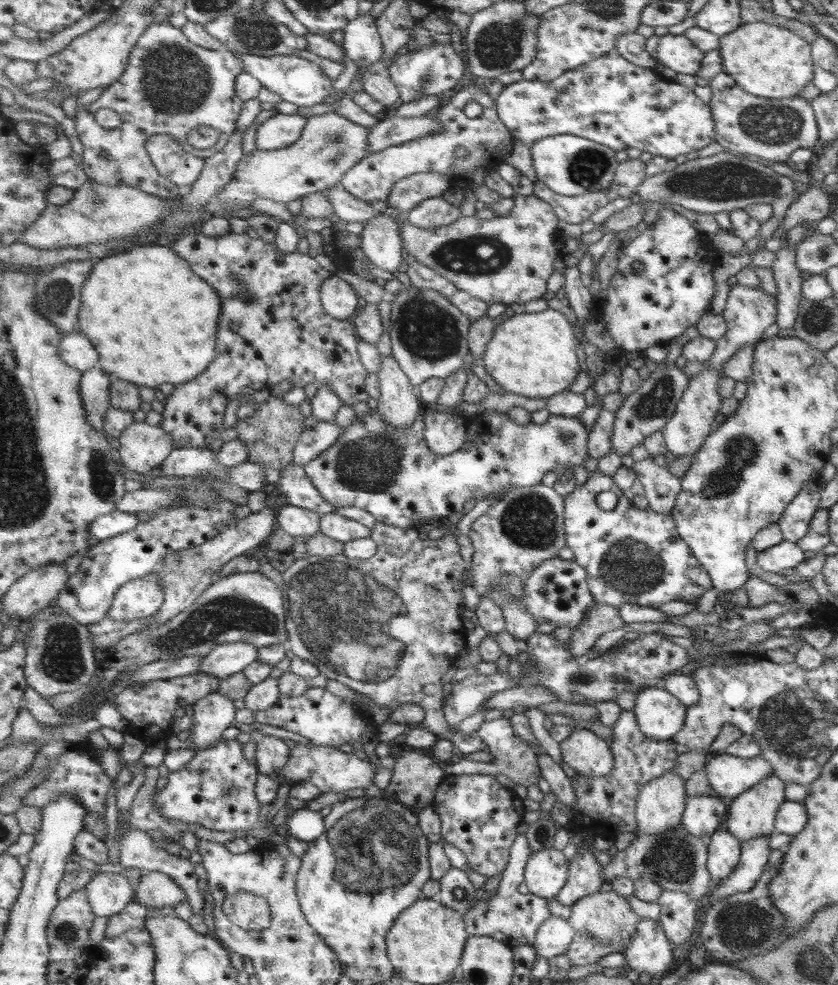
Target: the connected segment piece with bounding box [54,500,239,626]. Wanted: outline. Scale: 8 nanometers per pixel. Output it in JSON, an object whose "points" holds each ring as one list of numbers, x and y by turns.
{"points":[[221,500,213,510,191,508,191,504,175,506,173,510,159,511,152,520,141,522,131,532,123,532,121,536,99,542,83,556,78,571,70,575,69,582,61,591,54,607,61,608,85,626,102,621,108,616,115,594,118,594,123,585,159,570,163,559,172,550,185,550,193,545,213,541,219,535,219,524,224,524,227,528,239,521,235,516,237,506,231,500]]}

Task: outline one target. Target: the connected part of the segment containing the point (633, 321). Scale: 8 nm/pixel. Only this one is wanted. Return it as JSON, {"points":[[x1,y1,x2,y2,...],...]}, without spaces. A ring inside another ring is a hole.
{"points":[[667,207,659,211,655,224,648,229,641,229,639,236,632,241,625,241,618,252,618,269,606,288,606,300,602,303,602,320,604,328,612,336,619,349,626,352,645,352,662,343,669,344,673,338,684,340,692,334,702,314,708,312,709,302,713,296,711,280,711,262,701,256,697,244,695,226,677,207],[639,262,644,266,640,273,633,270,633,264]]}

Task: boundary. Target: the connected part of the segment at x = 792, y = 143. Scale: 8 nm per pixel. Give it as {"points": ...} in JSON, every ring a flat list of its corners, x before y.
{"points":[[723,71,708,80,711,97,708,105,715,114,714,141,725,151,765,163,789,163,790,154,797,148,814,150,818,134,811,103,799,95,782,99,759,98,744,91]]}

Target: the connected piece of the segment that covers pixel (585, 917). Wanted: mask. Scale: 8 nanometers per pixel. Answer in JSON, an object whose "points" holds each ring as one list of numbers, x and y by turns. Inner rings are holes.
{"points":[[605,888,591,896,581,898,571,907,571,924,575,927,576,934,589,934,599,943,618,943,619,953,627,952,629,944,635,938,639,921,642,919,639,914,633,912,631,904,627,902,627,897,619,895,618,892]]}

